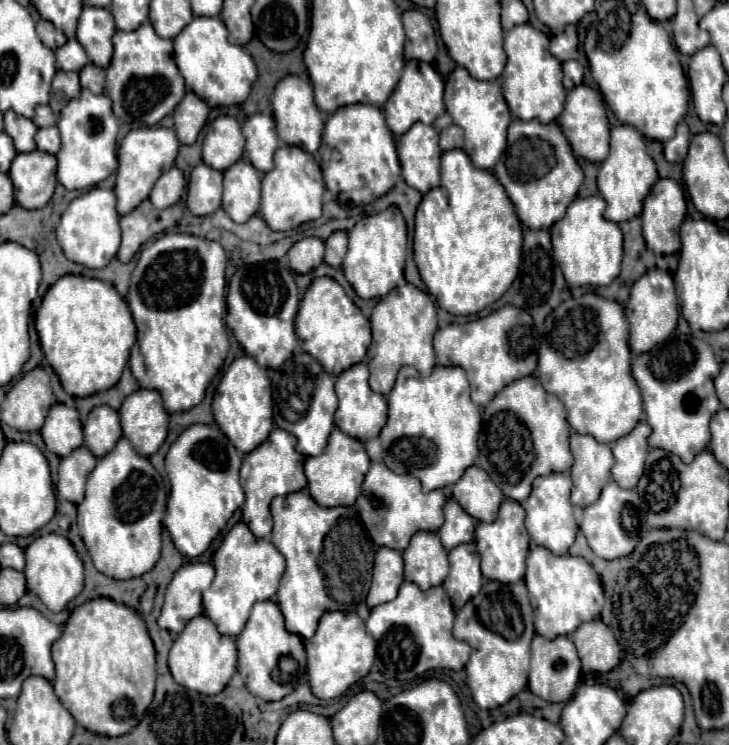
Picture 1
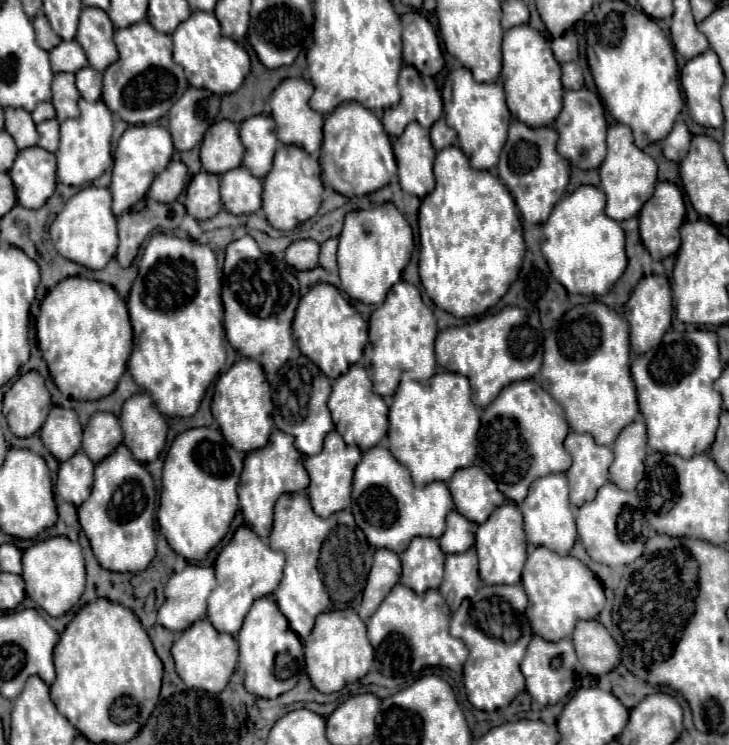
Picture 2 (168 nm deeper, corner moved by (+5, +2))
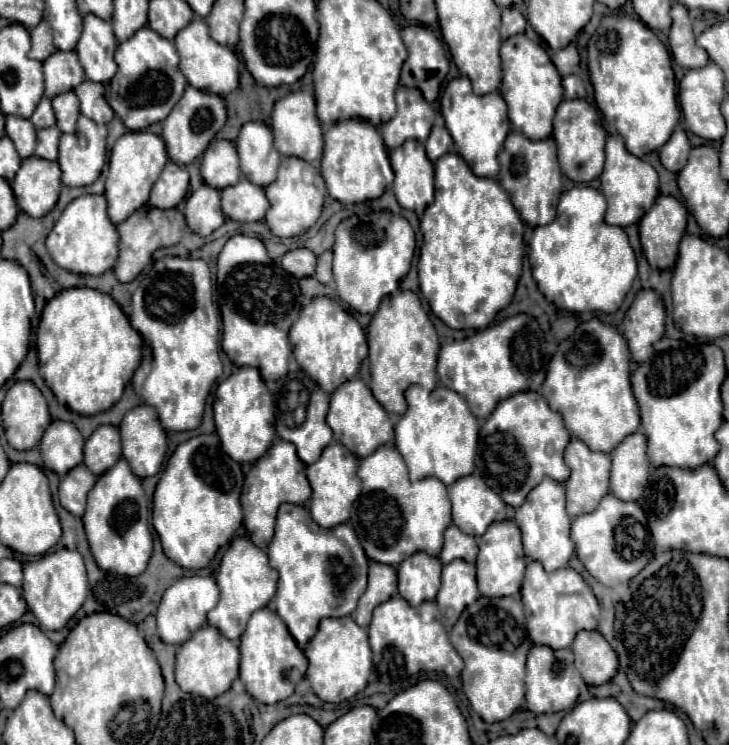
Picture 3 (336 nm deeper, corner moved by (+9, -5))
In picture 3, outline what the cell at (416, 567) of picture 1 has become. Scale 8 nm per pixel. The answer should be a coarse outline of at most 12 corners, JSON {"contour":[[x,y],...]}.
{"contour":[[422,551],[398,567],[398,589],[410,607],[434,601],[440,559]]}

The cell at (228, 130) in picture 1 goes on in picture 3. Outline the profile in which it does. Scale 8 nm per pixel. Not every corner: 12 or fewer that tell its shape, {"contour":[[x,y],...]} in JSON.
{"contour":[[216,139],[202,157],[202,179],[216,189],[240,181],[238,153]]}

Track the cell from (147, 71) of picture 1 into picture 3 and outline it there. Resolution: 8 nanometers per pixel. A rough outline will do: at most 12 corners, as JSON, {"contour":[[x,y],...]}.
{"contour":[[150,27],[118,45],[108,103],[138,131],[188,85]]}

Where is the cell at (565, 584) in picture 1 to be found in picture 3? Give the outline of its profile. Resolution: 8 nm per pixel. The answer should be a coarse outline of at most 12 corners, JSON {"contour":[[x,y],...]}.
{"contour":[[530,561],[522,583],[534,645],[570,647],[600,605],[580,573]]}

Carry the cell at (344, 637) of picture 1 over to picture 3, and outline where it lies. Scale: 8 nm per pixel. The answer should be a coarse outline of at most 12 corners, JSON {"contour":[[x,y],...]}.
{"contour":[[322,619],[304,649],[312,691],[340,703],[372,671],[368,633]]}

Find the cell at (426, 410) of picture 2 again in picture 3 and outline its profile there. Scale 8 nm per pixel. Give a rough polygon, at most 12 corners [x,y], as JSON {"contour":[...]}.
{"contour":[[446,387],[406,389],[396,449],[410,479],[470,475],[479,425]]}

